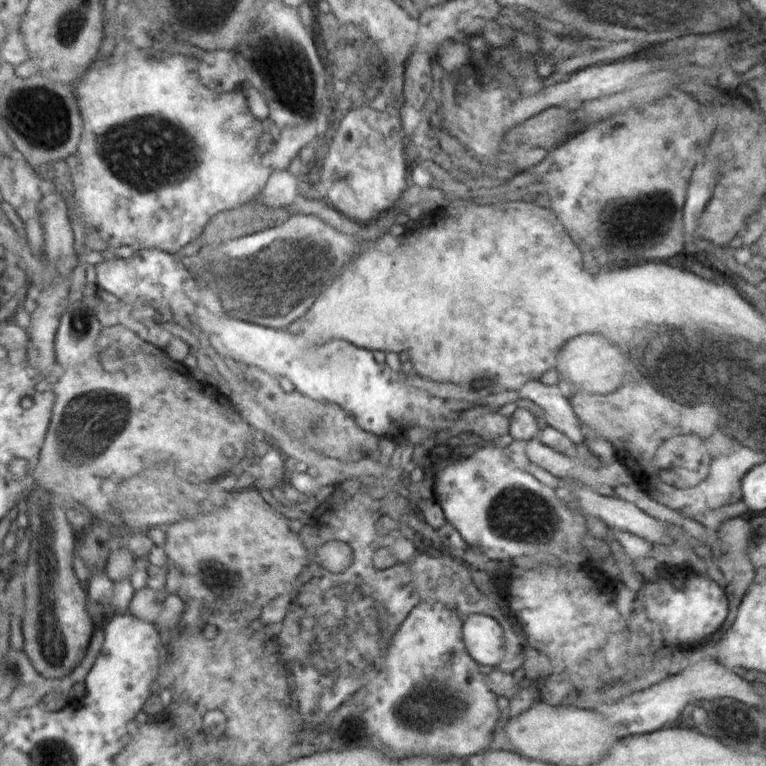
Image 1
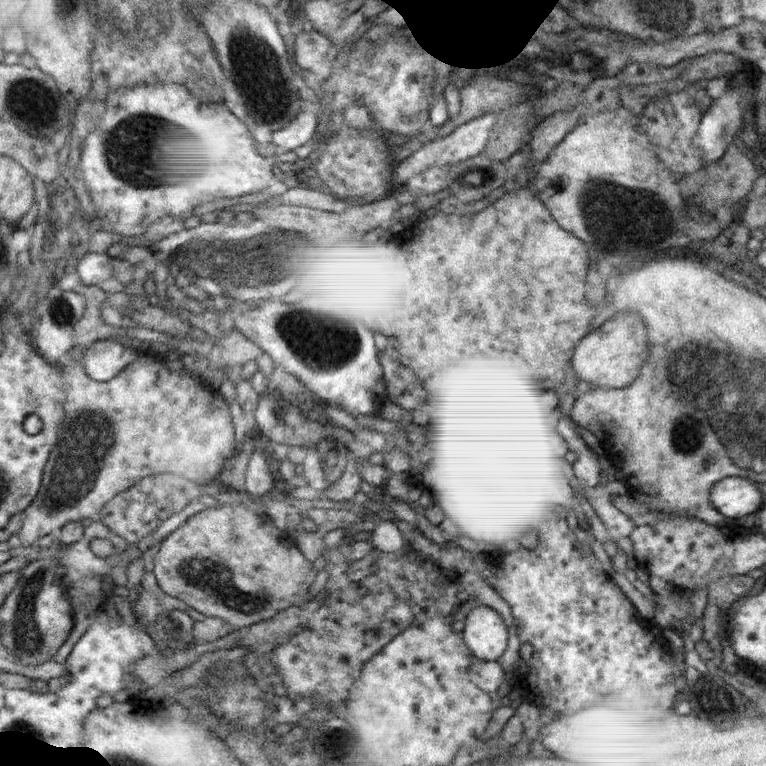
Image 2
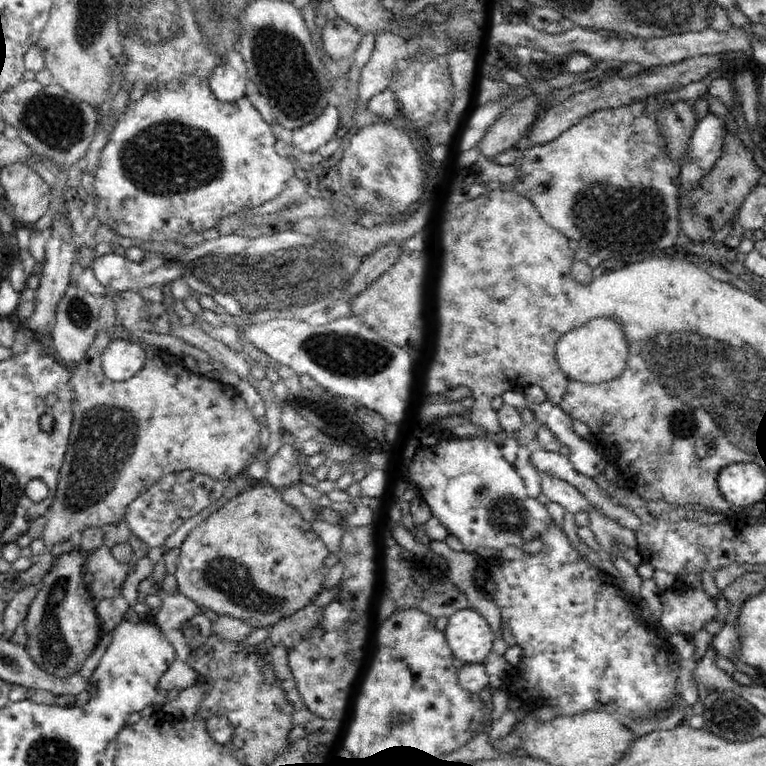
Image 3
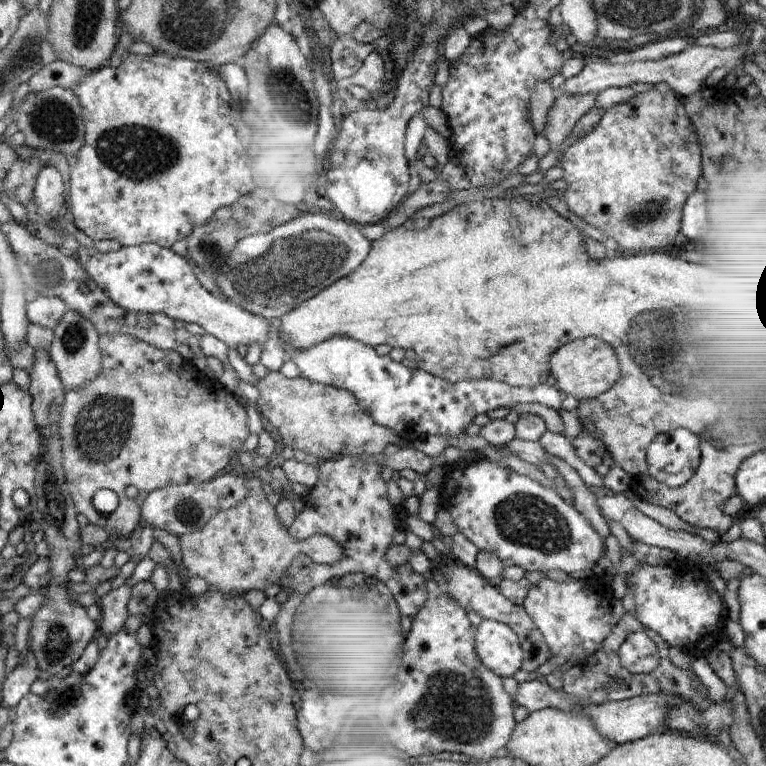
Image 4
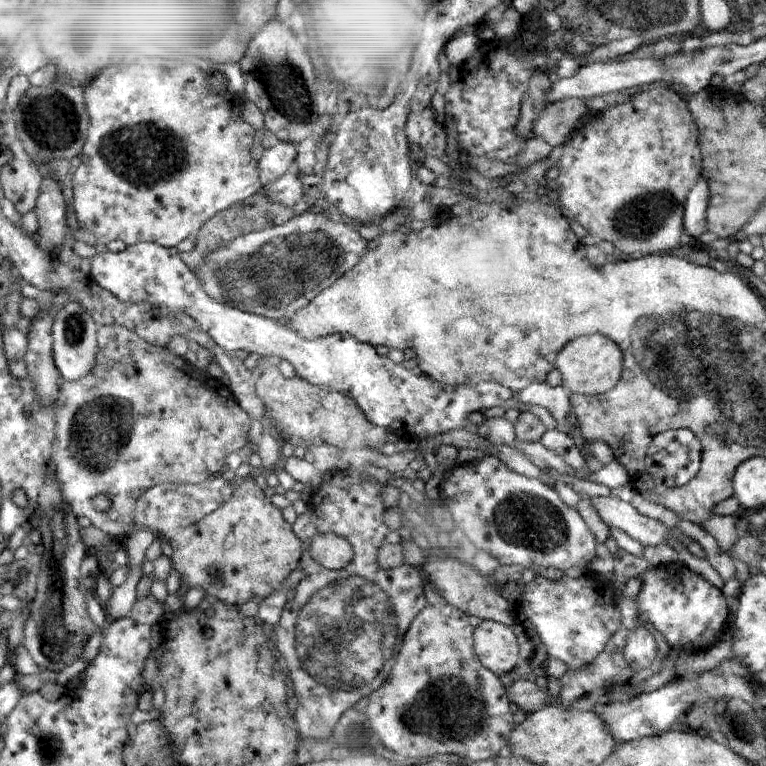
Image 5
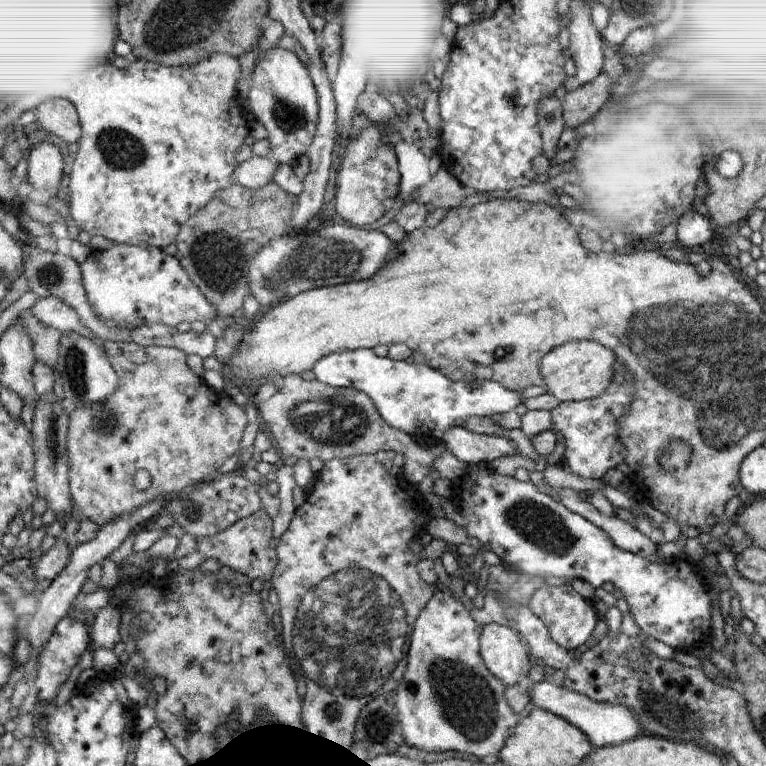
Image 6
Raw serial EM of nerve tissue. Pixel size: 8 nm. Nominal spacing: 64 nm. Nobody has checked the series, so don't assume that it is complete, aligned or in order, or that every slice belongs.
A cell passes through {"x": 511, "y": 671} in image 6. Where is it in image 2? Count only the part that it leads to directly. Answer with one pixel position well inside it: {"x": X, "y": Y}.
{"x": 484, "y": 630}

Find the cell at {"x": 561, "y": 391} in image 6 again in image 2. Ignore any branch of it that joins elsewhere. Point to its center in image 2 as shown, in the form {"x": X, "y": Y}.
{"x": 612, "y": 355}

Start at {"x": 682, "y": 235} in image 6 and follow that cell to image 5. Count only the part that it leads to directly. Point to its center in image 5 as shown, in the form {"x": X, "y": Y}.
{"x": 698, "y": 201}

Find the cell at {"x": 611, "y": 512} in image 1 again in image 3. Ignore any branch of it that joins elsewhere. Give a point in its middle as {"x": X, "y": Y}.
{"x": 570, "y": 497}

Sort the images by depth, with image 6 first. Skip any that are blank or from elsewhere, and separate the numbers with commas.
6, 4, 5, 1, 3, 2

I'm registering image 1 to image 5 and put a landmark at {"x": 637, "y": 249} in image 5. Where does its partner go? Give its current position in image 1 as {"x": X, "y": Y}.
{"x": 631, "y": 255}

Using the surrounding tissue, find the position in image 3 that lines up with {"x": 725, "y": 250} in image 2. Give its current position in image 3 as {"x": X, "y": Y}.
{"x": 715, "y": 253}

